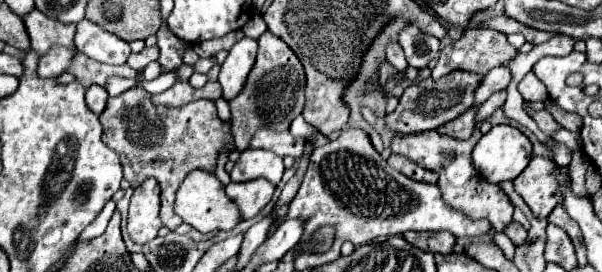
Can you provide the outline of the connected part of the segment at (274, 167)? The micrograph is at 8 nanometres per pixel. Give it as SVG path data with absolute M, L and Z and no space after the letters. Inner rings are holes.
M246 149L240 153L240 159L234 163L230 177L232 181L252 181L264 177L272 185L278 185L282 173L284 173L282 157L264 149Z

